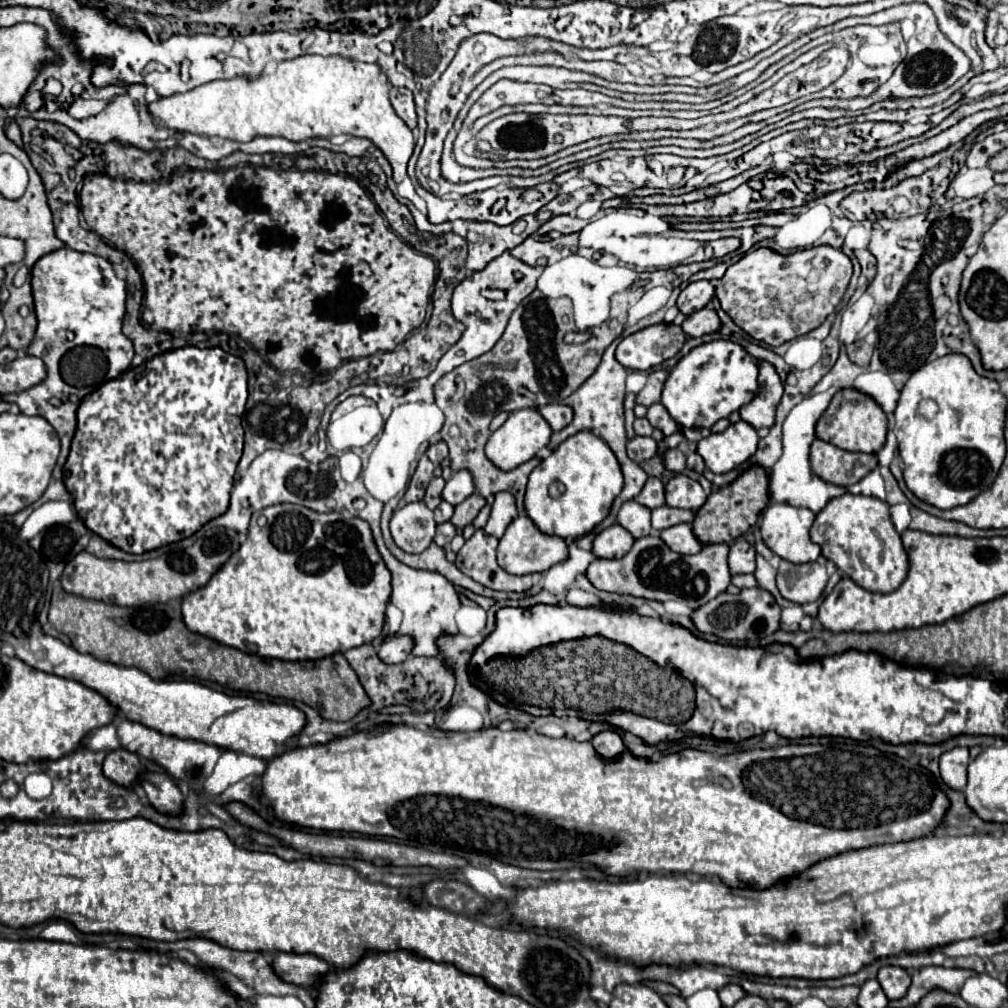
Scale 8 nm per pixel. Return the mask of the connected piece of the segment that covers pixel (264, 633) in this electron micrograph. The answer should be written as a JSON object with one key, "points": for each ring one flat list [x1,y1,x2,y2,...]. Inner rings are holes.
{"points":[[275,504,271,508,265,508,263,512,255,512,255,516,251,518,247,540,223,564,223,568,209,580,209,584,183,598,183,622,187,624,187,628,191,632,207,636,219,644,237,648,245,654,257,654,263,658,277,658,277,660,319,660,319,658,327,658,337,652,345,652,355,646,369,644,373,638,377,638,383,630,385,608,387,608,389,596,391,596,391,574,389,574,381,554,377,552,371,528,365,520,361,520,357,516,343,514,343,512,341,514,339,512,319,514,319,512,313,512,309,508,295,506,295,504]]}

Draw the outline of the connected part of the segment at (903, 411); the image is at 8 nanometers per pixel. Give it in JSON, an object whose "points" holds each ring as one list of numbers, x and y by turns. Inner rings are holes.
{"points":[[947,354,919,368,913,378,907,380,895,408,893,432,899,440,899,454,905,464,903,478,907,488,919,500,941,510,963,506,971,502,979,492,987,490,993,484,1005,458,1005,414,1007,398,999,392,999,384,995,380,979,376,967,356]]}

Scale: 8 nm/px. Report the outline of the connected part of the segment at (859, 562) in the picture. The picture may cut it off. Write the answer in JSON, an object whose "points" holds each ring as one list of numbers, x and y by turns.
{"points":[[845,492,843,496,829,500,813,522,811,540,821,546,821,554,827,560,837,564,841,574,869,592,893,592,907,576,907,554,901,536,891,522,889,504,879,498]]}

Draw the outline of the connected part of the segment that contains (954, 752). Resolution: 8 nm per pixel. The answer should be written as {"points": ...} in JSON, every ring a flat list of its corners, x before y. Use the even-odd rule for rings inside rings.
{"points":[[957,746,943,752,943,756,939,758,943,782,955,790,963,790,967,784,967,764,969,764,969,748]]}

